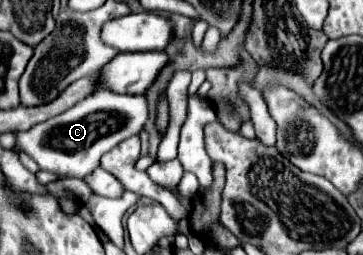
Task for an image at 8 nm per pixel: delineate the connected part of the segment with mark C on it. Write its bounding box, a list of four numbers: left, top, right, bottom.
[17,89,149,179]

